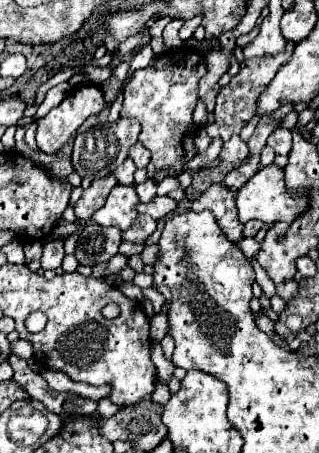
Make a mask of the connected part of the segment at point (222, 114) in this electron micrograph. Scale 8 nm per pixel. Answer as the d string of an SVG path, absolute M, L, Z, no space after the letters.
M286 42L286 48L280 54L274 56L262 56L262 58L252 58L252 60L244 60L240 62L240 72L236 76L232 76L230 84L220 88L218 96L216 96L216 108L214 108L214 120L218 124L218 132L222 140L228 140L234 134L240 134L240 130L244 128L246 122L250 122L256 116L256 108L258 108L258 98L260 94L266 90L266 86L270 84L270 80L276 76L278 68L284 64L284 60L288 60L294 52L294 42Z

